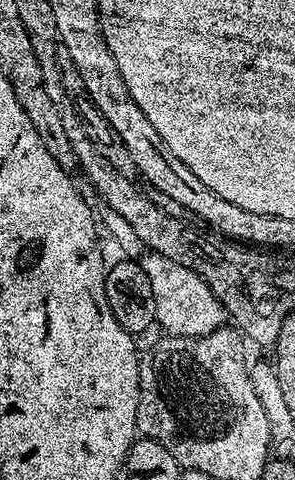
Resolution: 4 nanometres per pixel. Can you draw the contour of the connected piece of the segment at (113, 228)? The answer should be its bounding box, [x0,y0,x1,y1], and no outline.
[69,161,226,338]

